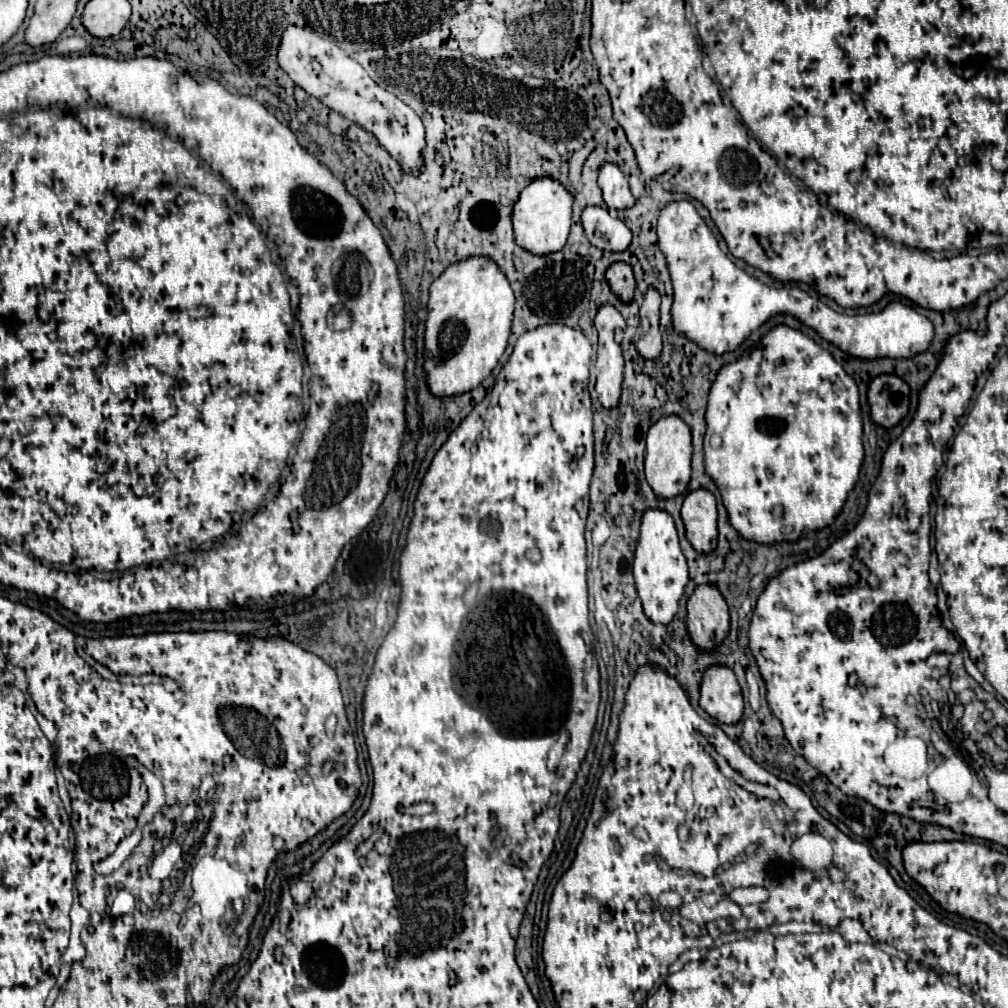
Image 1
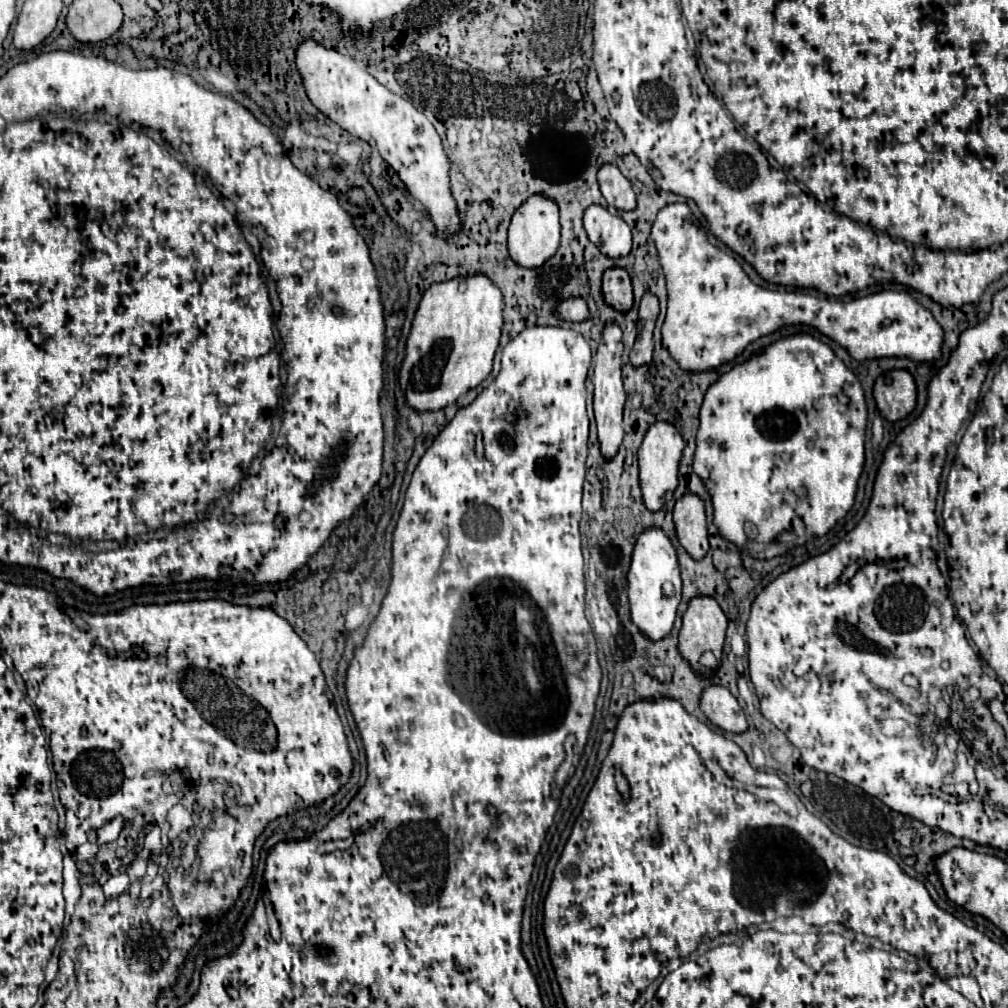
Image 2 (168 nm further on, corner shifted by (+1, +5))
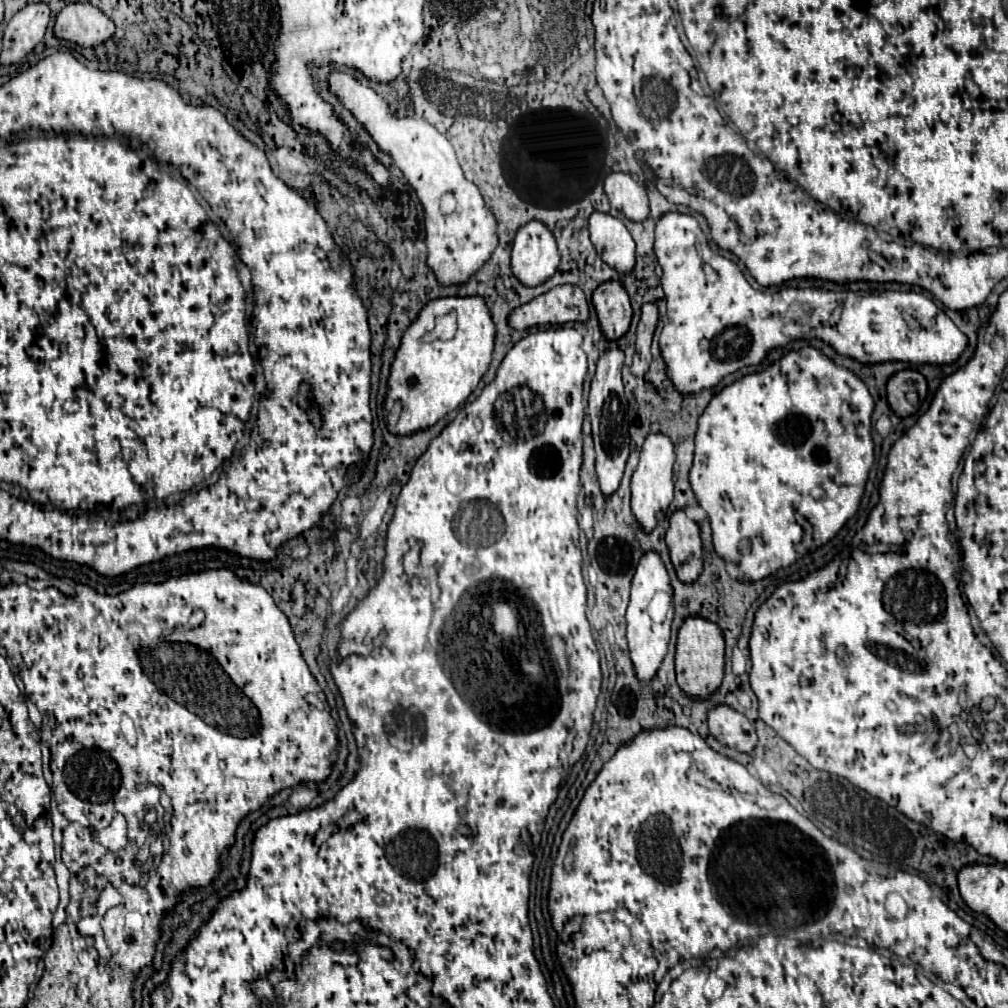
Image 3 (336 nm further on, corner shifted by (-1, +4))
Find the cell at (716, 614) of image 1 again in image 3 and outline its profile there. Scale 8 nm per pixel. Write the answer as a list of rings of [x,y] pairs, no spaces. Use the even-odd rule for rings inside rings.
[[[701,615],[687,617],[683,627],[679,629],[675,655],[677,683],[683,689],[683,693],[691,697],[709,697],[723,681],[723,657],[725,657],[725,639],[721,627],[709,619],[703,619]]]

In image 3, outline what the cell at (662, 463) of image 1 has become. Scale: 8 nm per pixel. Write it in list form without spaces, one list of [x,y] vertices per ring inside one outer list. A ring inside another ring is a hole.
[[[651,433],[641,449],[639,465],[631,479],[631,509],[643,529],[655,529],[659,517],[657,511],[667,511],[673,499],[673,463],[675,463],[675,445],[663,433]]]

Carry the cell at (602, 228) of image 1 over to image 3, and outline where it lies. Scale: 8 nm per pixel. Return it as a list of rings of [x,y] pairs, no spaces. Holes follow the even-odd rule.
[[[591,213],[589,217],[591,243],[599,257],[619,273],[627,273],[635,265],[635,241],[627,227],[609,213]]]

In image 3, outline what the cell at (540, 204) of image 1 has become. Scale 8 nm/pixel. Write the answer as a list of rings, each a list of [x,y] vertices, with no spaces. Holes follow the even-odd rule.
[[[529,221],[519,227],[513,239],[511,269],[513,275],[529,287],[547,281],[559,265],[559,251],[553,233],[541,221]]]

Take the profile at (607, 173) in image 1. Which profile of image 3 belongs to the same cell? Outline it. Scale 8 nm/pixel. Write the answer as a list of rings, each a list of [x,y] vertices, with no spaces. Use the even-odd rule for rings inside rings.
[[[609,173],[605,179],[605,193],[611,207],[621,211],[631,221],[643,221],[649,217],[649,203],[645,189],[637,185],[627,173]]]

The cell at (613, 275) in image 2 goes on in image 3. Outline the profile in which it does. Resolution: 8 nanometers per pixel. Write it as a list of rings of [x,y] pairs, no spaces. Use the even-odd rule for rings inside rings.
[[[605,281],[593,293],[593,305],[607,339],[619,339],[631,323],[631,303],[621,281]]]

